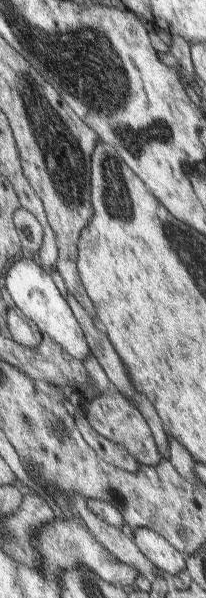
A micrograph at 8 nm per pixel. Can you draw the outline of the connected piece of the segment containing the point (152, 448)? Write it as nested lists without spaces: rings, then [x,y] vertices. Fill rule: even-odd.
[[[109,389],[107,392],[94,397],[93,400],[87,400],[87,402],[85,413],[87,413],[88,422],[99,435],[127,449],[142,466],[160,463],[163,457],[158,453],[144,415],[135,408],[135,405],[132,405],[131,401],[127,401],[121,393],[114,393]]]

